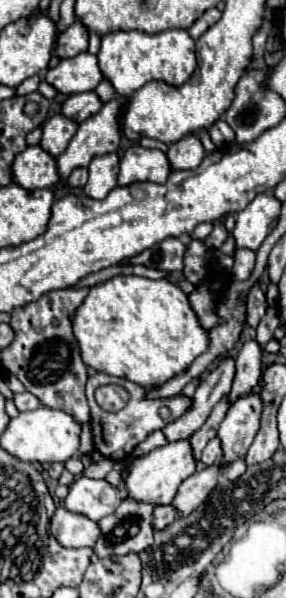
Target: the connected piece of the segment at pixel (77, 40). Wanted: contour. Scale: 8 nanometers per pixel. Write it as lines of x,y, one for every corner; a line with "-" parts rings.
77,20
73,26
67,28
67,32
57,36
55,54
59,58
73,58
81,52
87,52
87,46
89,46
89,32
83,26
83,22

